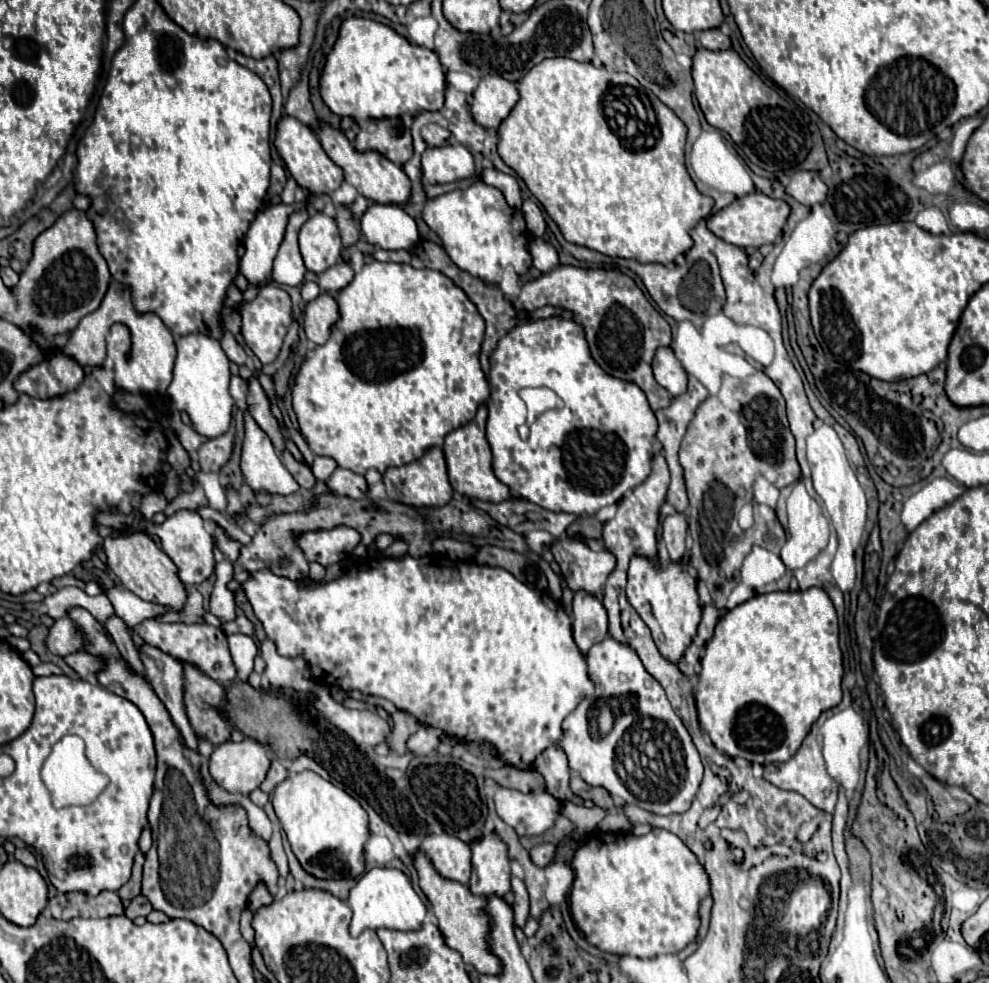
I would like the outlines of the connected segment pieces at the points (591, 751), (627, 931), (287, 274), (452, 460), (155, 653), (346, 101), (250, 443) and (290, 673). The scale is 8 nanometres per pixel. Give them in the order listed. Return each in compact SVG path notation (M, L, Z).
M610 636L588 650L588 670L596 682L596 690L564 720L564 738L558 744L566 752L570 768L588 784L604 786L614 798L622 798L624 804L634 804L660 816L686 812L702 782L702 762L692 736L670 706L664 688L646 672L630 644L622 644Z
M654 828L652 832L644 834L644 836L610 836L610 834L600 834L598 836L598 846L580 846L570 862L572 870L574 870L574 882L572 882L572 890L570 890L570 912L574 922L578 924L578 928L586 934L586 940L600 948L602 952L610 952L610 954L618 954L618 956L636 956L636 958L654 958L654 956L662 956L662 954L678 954L682 948L686 948L690 942L696 940L698 936L698 928L700 928L700 916L698 916L698 908L700 908L700 900L704 896L710 894L710 880L708 874L704 870L704 866L698 862L698 856L694 852L690 852L690 848L672 832L662 830L662 828Z
M298 210L298 212L290 214L286 236L284 236L280 252L274 260L274 270L272 270L272 278L278 284L298 286L304 280L306 266L304 266L300 250L298 250L298 230L308 220L308 216L310 216L308 210Z
M480 406L476 416L468 424L456 428L454 432L450 432L446 436L442 450L444 450L444 458L446 458L446 466L448 466L450 484L458 494L478 498L478 500L488 500L488 502L502 502L510 496L510 490L492 472L492 452L490 452L490 446L484 436L486 416L488 416L486 406Z
M146 642L142 644L138 654L144 664L148 682L152 684L156 696L164 702L166 710L170 712L170 718L172 718L174 726L180 730L186 746L190 750L198 750L198 740L194 736L194 730L190 728L190 722L186 718L184 704L182 704L182 694L184 694L182 662Z
M346 18L340 26L338 38L326 56L324 70L320 74L320 96L326 106L338 116L350 116L354 120L364 118L382 118L382 116L402 116L402 114L418 114L424 110L440 110L444 104L444 88L446 74L438 60L438 56L424 48L410 44L404 36L400 36L390 26L370 20L370 18Z
M244 410L244 428L246 428L246 436L244 436L244 446L242 446L242 474L246 484L254 490L260 492L262 488L266 492L274 492L274 494L294 494L300 486L298 482L292 478L292 474L284 468L280 456L276 454L272 440L268 438L268 434L254 422L254 418L248 414L248 410Z
M264 640L260 652L262 658L266 660L264 676L270 682L270 686L292 686L300 692L308 692L314 686L312 676L306 668L306 660L280 656L272 640Z

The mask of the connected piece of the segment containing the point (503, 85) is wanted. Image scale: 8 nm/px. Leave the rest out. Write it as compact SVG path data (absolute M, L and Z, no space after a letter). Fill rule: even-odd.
M482 76L478 88L472 92L468 110L476 124L496 130L516 102L518 90L512 82L502 80L502 76Z

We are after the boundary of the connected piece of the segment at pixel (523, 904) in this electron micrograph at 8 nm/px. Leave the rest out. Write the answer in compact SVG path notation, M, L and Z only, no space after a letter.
M512 874L512 892L514 892L514 922L516 926L524 926L528 920L528 892L520 878Z

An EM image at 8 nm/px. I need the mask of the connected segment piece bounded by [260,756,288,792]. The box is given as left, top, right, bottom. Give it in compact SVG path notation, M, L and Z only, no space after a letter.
M272 756L272 766L270 766L264 782L260 784L260 788L262 788L264 792L272 792L272 790L276 788L276 784L280 784L280 782L286 780L286 778L288 778L288 772L286 772L284 764L280 764L280 760L278 760L276 756Z

